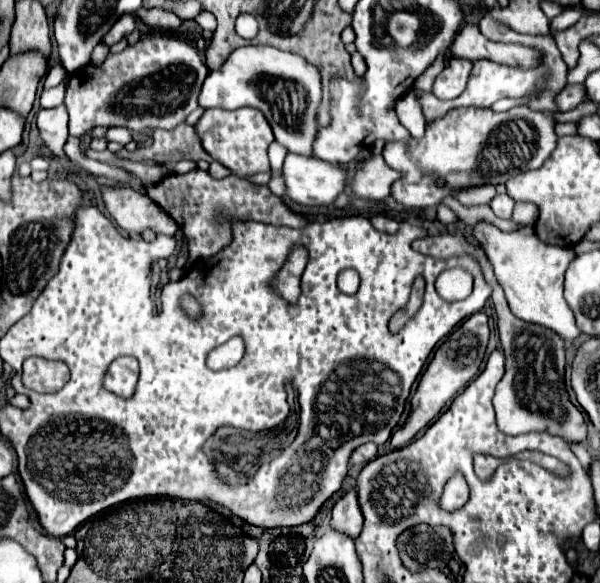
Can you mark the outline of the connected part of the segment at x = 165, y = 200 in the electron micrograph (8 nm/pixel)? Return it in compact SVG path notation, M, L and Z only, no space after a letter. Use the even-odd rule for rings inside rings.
M192 170L188 174L168 174L162 182L146 188L148 196L174 218L174 222L180 226L180 230L186 236L189 256L185 270L186 267L194 266L199 259L218 254L222 248L226 248L232 242L232 220L246 222L248 218L252 218L274 226L288 226L288 228L306 226L306 220L290 212L284 206L284 202L268 190L268 186L254 186L248 180L232 174L220 180L218 184L212 184L212 190L208 186L202 186L200 190L198 172L204 172L204 170Z

